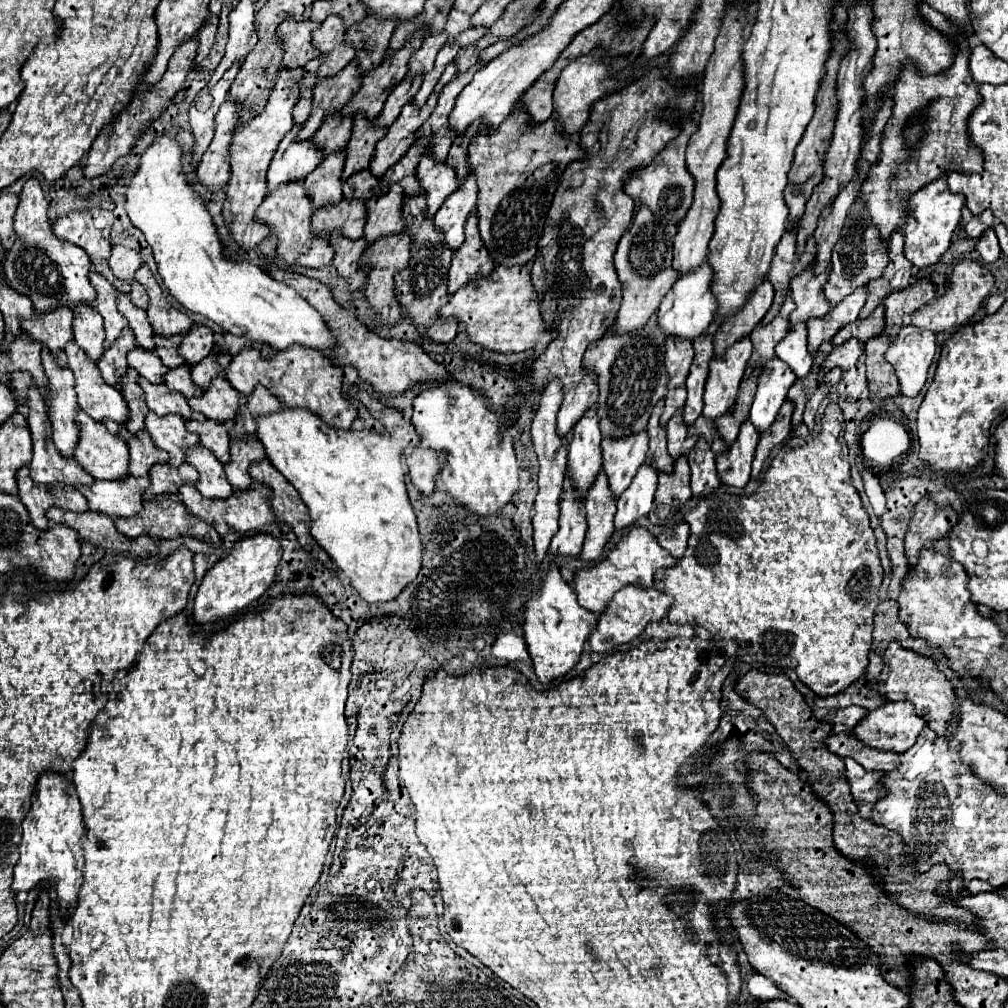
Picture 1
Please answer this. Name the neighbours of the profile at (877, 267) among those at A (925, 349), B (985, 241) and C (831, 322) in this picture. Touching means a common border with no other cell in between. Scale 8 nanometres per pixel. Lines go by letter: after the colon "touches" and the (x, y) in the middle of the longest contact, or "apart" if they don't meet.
A: apart
B: apart
C: touches (848, 295)

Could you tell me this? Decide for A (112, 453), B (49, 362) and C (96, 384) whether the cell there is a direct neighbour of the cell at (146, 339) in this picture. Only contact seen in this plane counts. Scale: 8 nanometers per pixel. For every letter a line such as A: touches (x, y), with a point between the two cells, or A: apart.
A: apart
B: apart
C: apart

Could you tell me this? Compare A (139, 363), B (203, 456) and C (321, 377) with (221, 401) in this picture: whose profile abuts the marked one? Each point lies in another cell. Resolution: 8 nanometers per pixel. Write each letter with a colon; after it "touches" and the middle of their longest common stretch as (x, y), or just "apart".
A: apart
B: apart
C: touches (233, 386)

